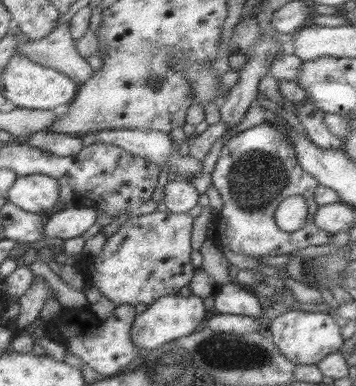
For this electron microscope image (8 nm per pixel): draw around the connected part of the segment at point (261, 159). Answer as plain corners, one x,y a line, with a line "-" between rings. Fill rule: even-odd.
264,122
225,140
210,179
222,202
221,210
215,214
217,222
212,235
219,248
225,246
235,254
257,258
289,255
306,246
328,244
329,234
314,223
318,207
314,190
318,182
296,163
291,141
276,126
-
294,194
305,199
305,224
297,231
283,232
274,223
274,210
286,196

